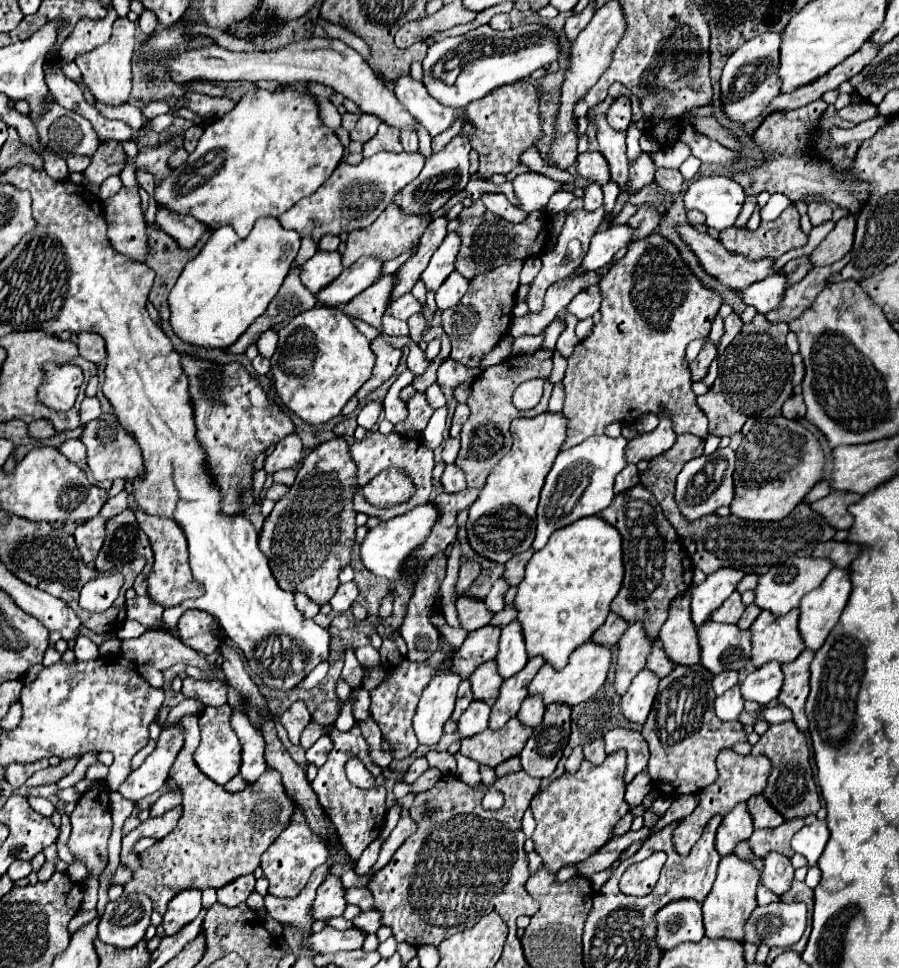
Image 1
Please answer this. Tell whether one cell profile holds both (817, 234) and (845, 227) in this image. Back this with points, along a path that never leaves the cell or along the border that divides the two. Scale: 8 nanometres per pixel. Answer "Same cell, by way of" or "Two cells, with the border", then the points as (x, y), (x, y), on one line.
Two cells, with the border (809, 256), (818, 247), (818, 244), (834, 229), (836, 223)

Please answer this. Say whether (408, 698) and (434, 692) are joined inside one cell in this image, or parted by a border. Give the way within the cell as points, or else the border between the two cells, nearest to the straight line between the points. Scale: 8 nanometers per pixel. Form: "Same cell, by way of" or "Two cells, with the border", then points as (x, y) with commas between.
Two cells, with the border (419, 744), (413, 729), (413, 717), (423, 689), (432, 679), (435, 670)

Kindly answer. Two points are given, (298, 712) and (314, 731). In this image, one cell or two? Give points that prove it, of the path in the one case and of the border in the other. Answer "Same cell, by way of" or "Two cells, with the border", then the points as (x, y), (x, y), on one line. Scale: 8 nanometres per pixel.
Two cells, with the border (299, 743), (300, 734), (302, 733), (302, 730), (304, 730), (304, 728), (313, 719)

